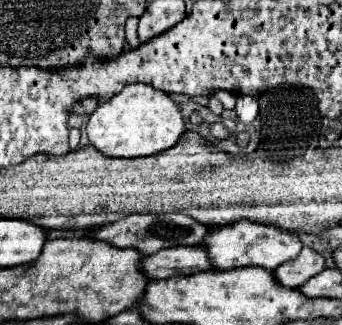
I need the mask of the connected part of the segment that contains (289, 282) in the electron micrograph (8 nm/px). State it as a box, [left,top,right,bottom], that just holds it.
[274,246,326,288]

